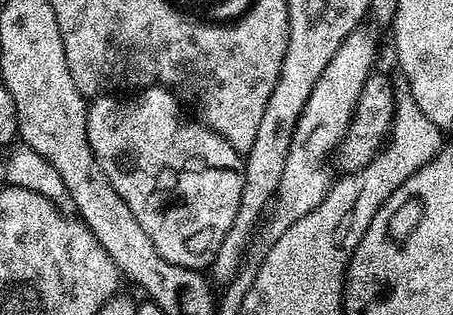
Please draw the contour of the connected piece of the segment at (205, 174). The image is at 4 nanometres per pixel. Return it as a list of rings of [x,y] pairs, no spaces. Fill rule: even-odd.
[[[144,88],[125,98],[107,94],[91,99],[86,110],[86,125],[100,170],[108,174],[108,182],[112,182],[116,194],[128,202],[128,210],[144,226],[144,234],[152,238],[152,246],[160,250],[160,258],[168,258],[176,266],[209,269],[228,230],[232,230],[236,209],[240,207],[246,169],[243,153],[232,150],[220,134],[187,115],[178,97],[166,88]]]

